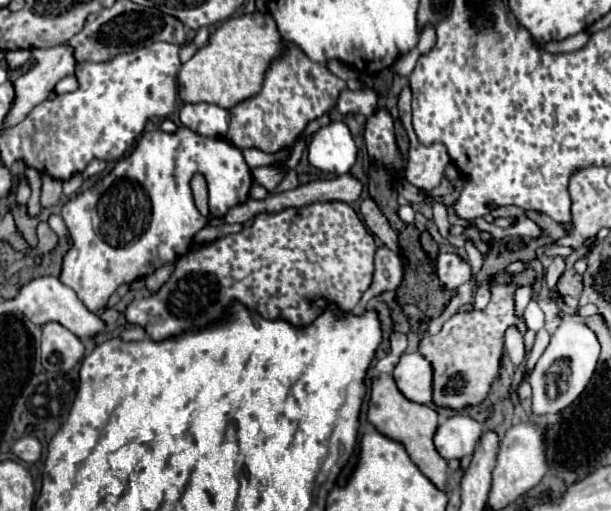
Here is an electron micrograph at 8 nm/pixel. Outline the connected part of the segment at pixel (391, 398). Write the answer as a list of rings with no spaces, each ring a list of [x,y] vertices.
[[[383,373],[373,381],[371,389],[371,401],[369,401],[369,417],[367,417],[383,435],[389,439],[401,441],[413,459],[413,463],[441,489],[447,493],[447,481],[449,481],[449,465],[447,461],[437,453],[433,445],[433,437],[439,425],[439,413],[427,405],[409,401],[395,385],[393,377]]]

